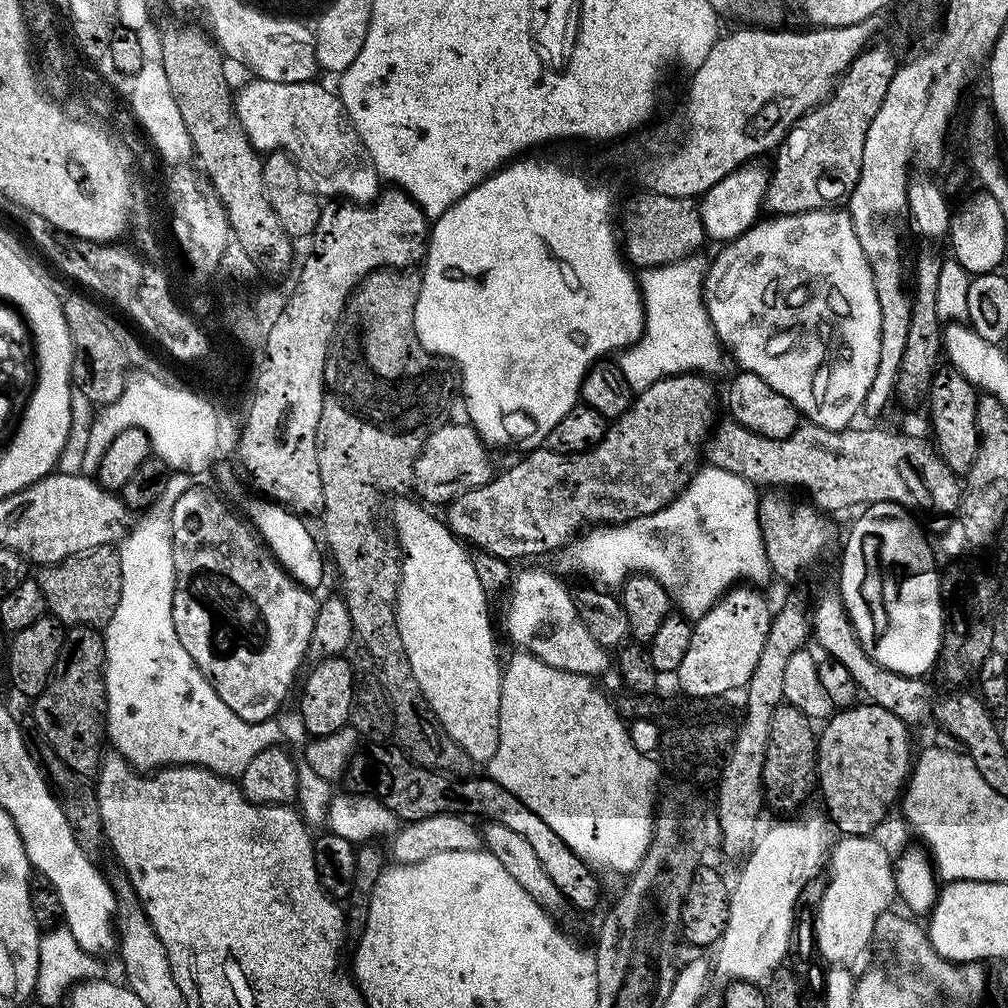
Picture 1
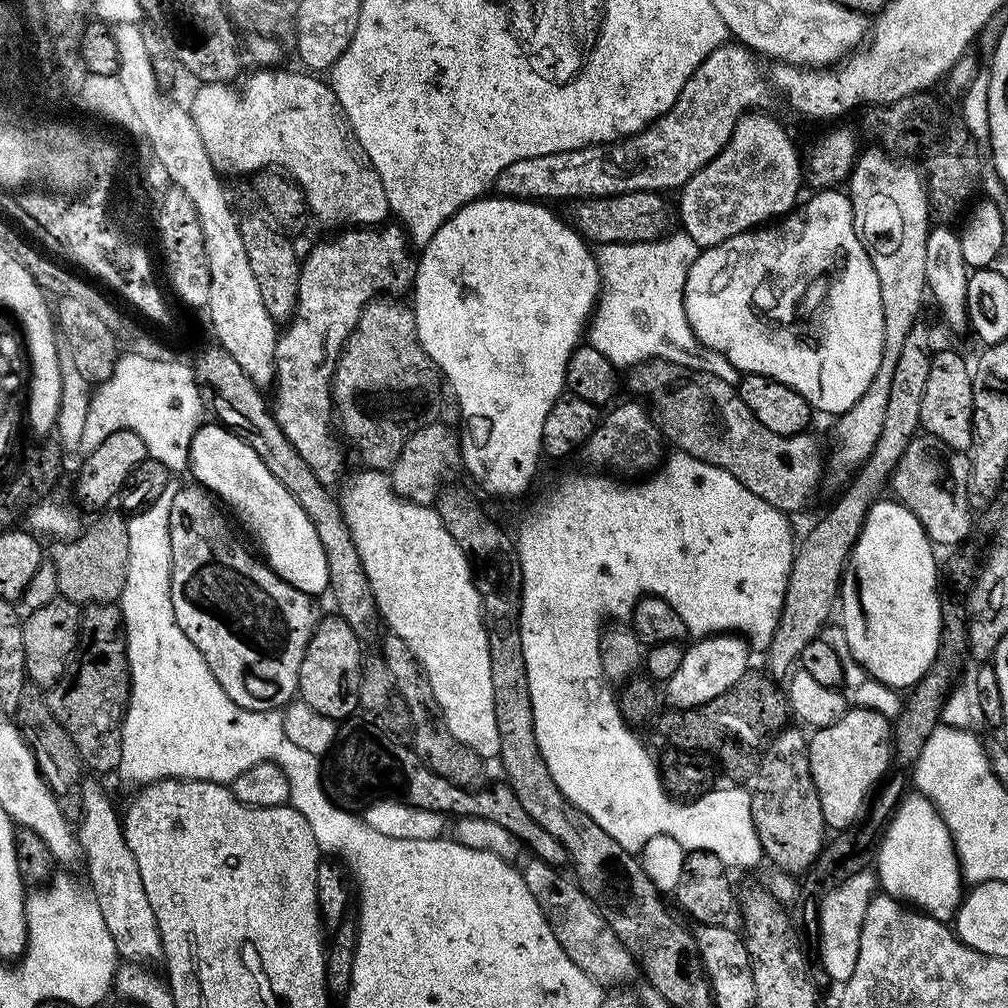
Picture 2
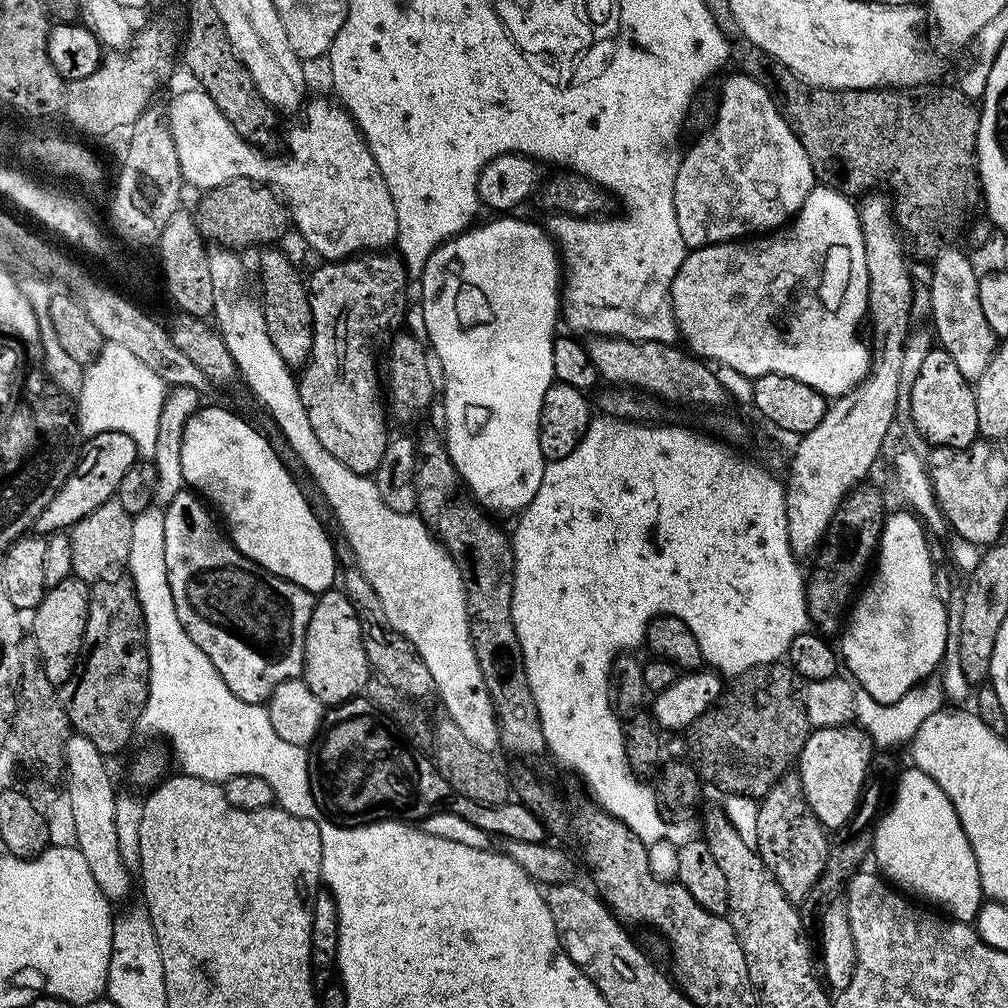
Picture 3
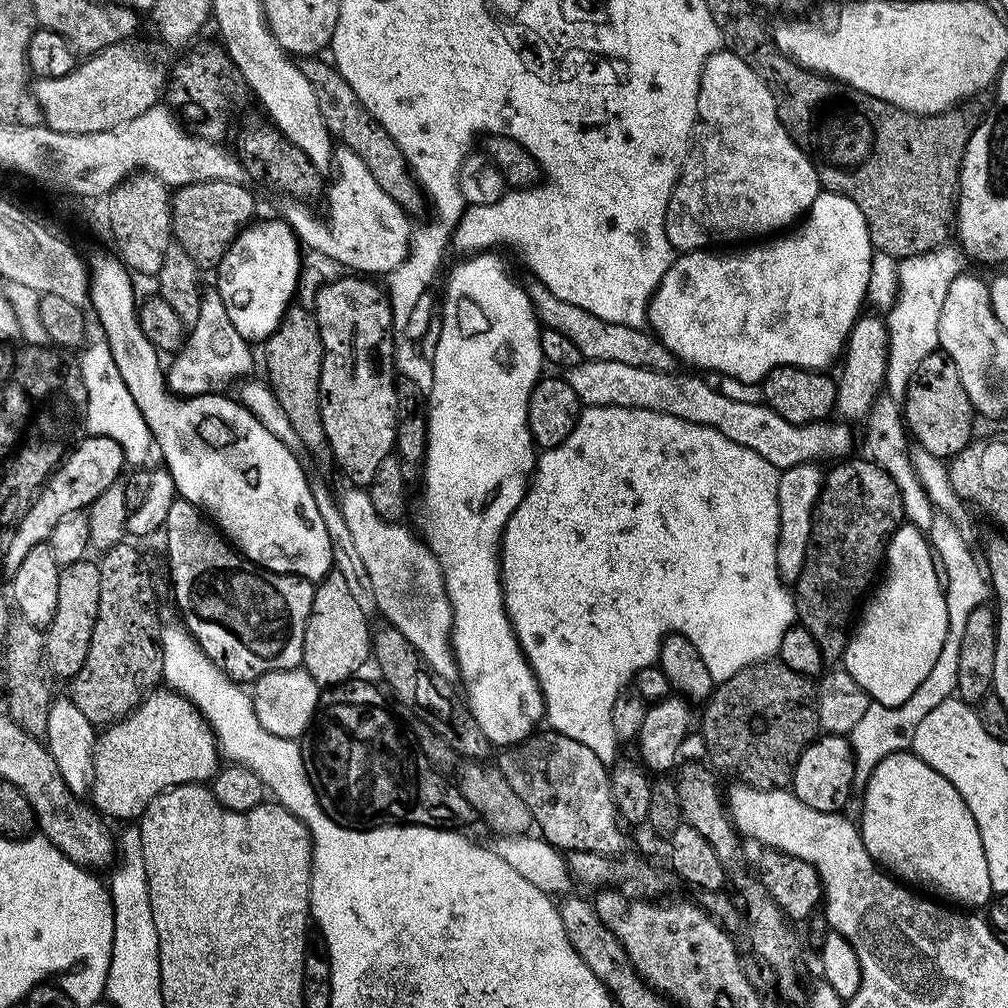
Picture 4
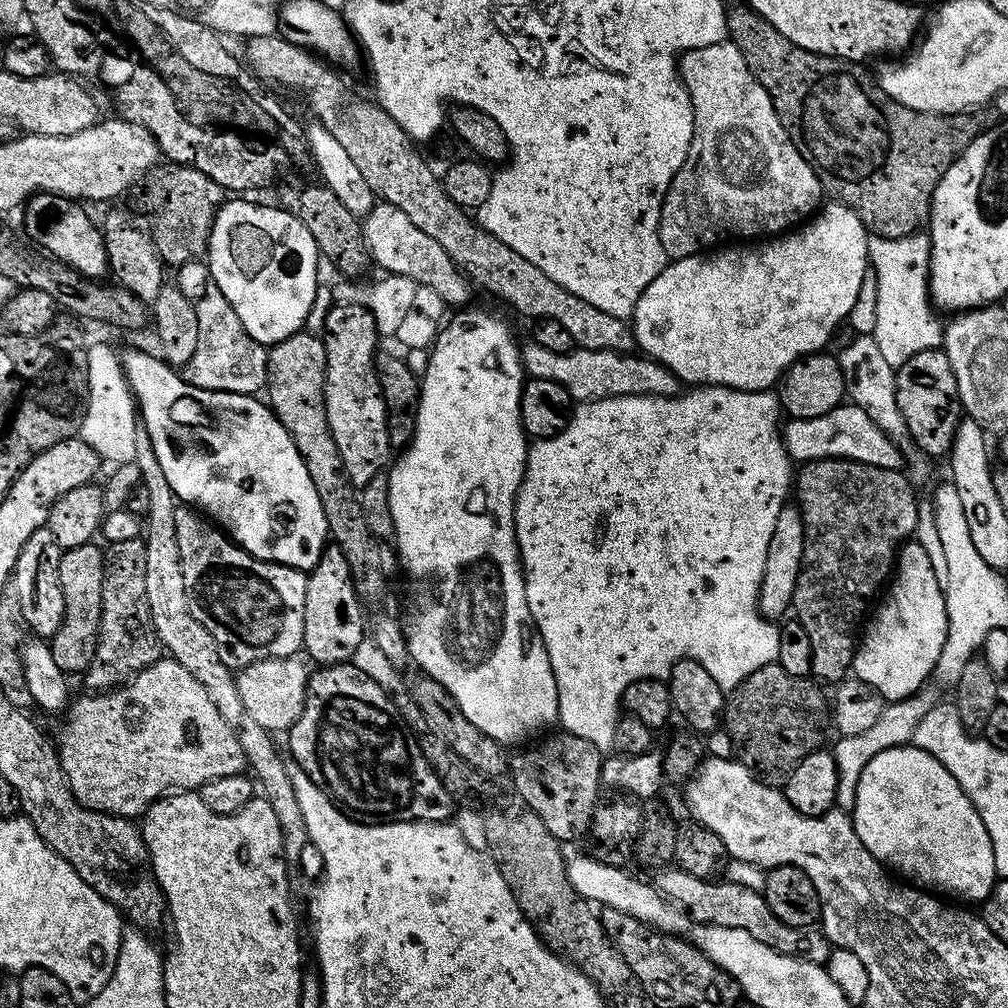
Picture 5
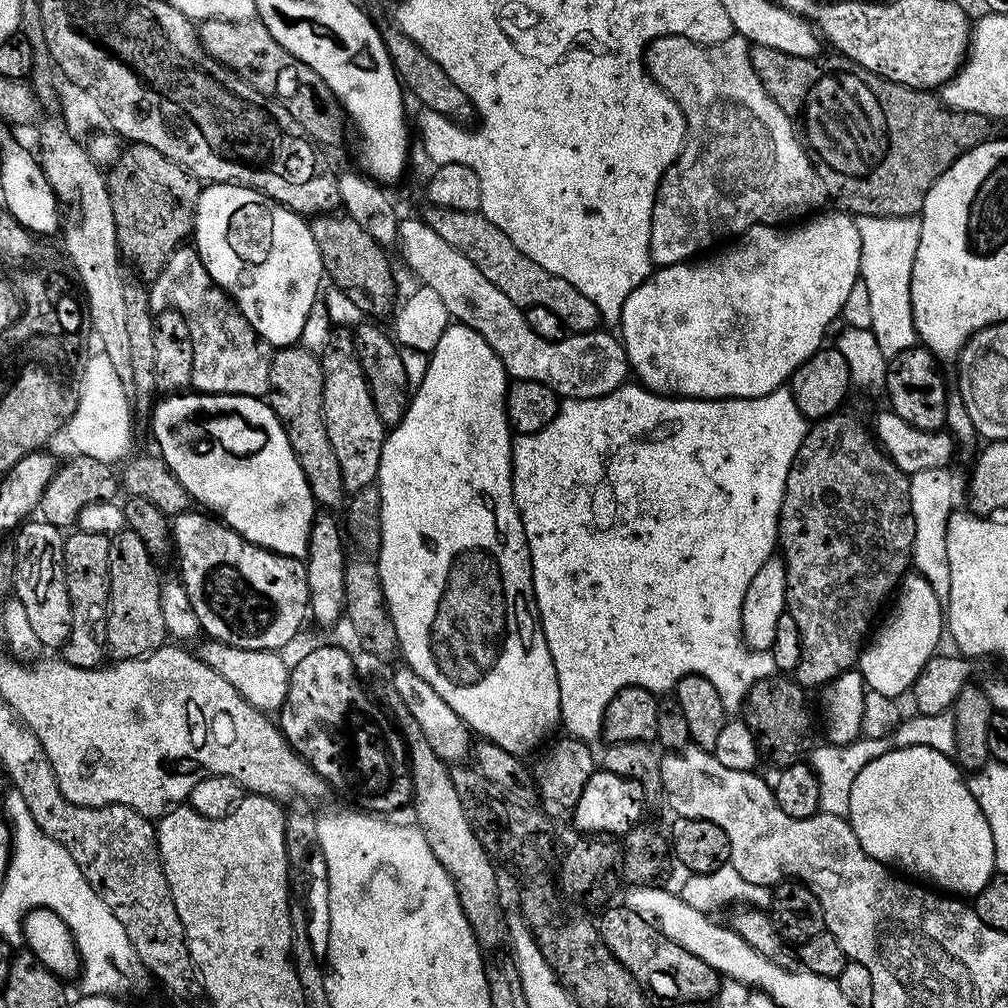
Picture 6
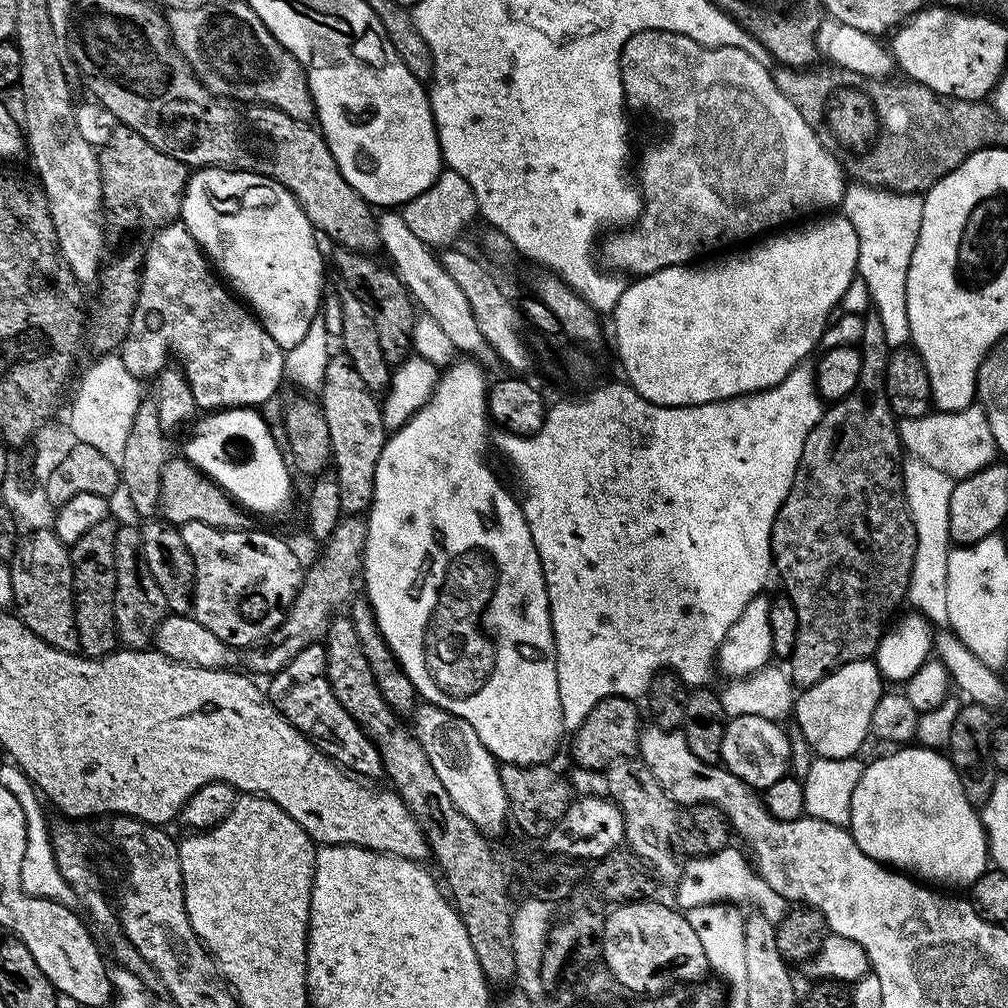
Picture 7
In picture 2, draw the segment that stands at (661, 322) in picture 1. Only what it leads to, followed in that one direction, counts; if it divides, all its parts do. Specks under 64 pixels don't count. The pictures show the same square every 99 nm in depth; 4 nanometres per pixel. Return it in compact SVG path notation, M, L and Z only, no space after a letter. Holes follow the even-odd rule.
M683 230L675 231L648 243L602 244L595 249L602 291L588 322L586 340L594 346L594 350L606 354L617 370L631 370L645 360L665 360L679 368L719 376L722 369L716 365L718 357L694 334L684 305L686 274L690 274L690 266L694 266L702 249Z

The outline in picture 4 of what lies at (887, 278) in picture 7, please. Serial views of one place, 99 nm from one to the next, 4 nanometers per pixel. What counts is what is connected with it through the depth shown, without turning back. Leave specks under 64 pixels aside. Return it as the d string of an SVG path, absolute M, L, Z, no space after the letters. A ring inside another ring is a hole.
M942 246L935 252L903 257L898 268L898 294L885 317L888 332L887 374L885 389L887 395L897 403L903 403L910 377L927 354L939 349L939 315L949 293L950 283L956 276L967 271L967 253L959 246Z

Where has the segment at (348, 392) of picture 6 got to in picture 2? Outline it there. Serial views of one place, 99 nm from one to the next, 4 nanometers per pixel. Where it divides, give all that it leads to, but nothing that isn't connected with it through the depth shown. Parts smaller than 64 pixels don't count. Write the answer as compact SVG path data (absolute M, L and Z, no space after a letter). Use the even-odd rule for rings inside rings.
M385 222L379 226L348 226L341 236L328 240L325 244L316 242L308 256L303 257L298 282L298 302L296 312L287 321L288 328L276 337L276 397L271 397L272 415L282 434L298 450L319 480L327 481L331 472L340 468L340 448L332 437L334 432L334 405L332 402L332 371L336 368L340 351L349 331L356 327L362 310L371 300L387 294L400 298L404 291L411 289L416 282L417 257L412 256L409 237L405 229L396 222Z

